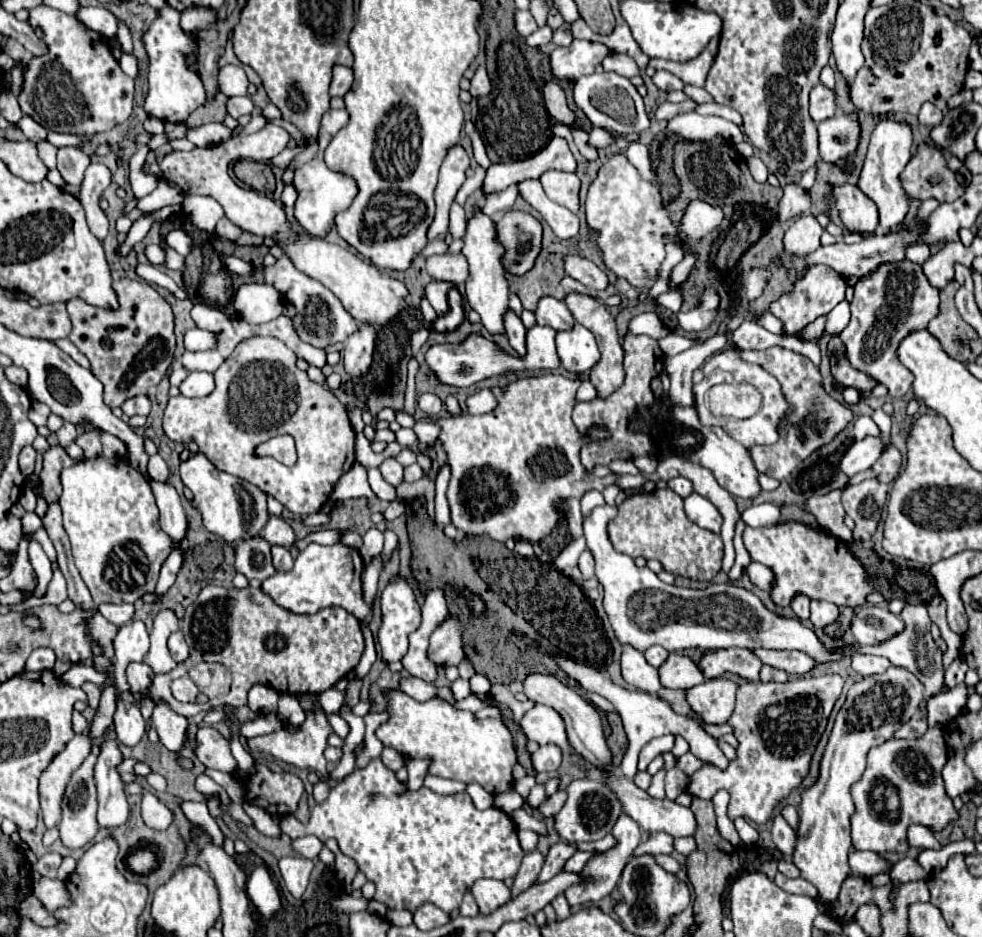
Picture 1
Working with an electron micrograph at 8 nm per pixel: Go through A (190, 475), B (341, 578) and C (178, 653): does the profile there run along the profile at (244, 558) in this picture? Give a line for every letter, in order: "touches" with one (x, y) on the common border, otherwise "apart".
A: touches (246, 538)
B: touches (266, 577)
C: apart

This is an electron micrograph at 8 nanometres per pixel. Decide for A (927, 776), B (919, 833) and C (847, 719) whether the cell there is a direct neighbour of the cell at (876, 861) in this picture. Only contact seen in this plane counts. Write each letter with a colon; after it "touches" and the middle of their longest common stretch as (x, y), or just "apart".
A: touches (871, 850)
B: apart
C: touches (848, 863)

